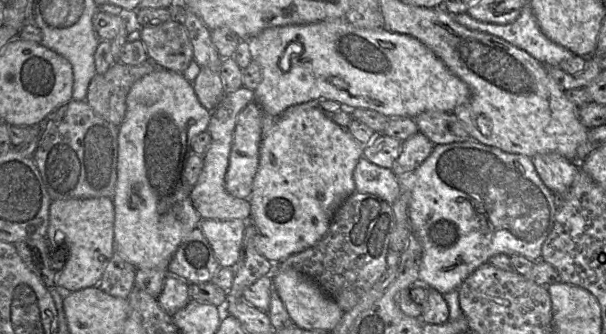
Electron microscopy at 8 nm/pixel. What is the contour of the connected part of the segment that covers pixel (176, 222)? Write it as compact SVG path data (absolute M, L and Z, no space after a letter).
M158 68L153 73L150 73L138 80L131 87L127 96L127 111L125 118L119 126L118 134L118 162L117 162L117 182L115 193L112 198L115 209L114 221L114 243L115 252L123 259L131 263L136 269L153 269L163 268L167 266L176 252L182 240L191 233L195 228L199 227L202 217L197 212L191 199L191 188L185 181L184 168L188 157L193 152L192 142L200 133L207 130L211 120L211 111L207 110L199 101L193 83L188 81L182 73L171 71L165 68Z

